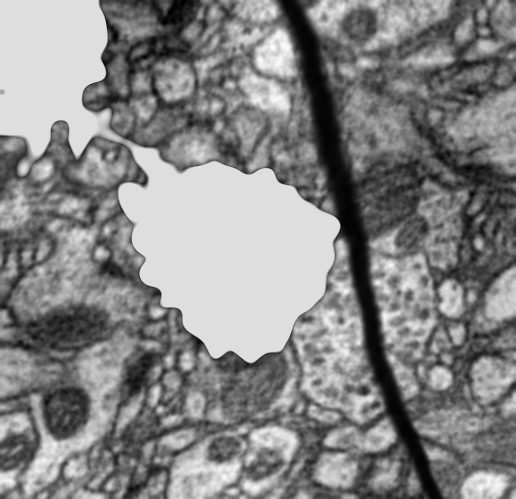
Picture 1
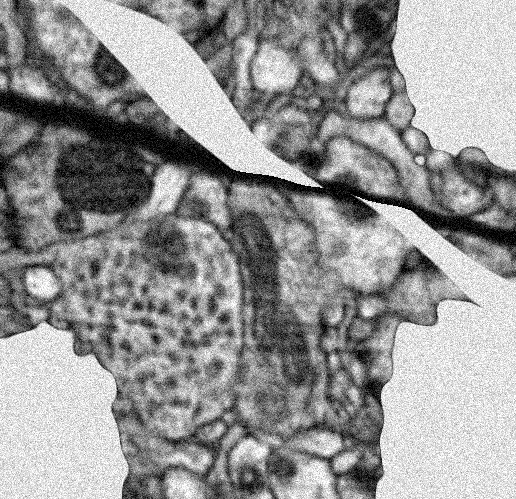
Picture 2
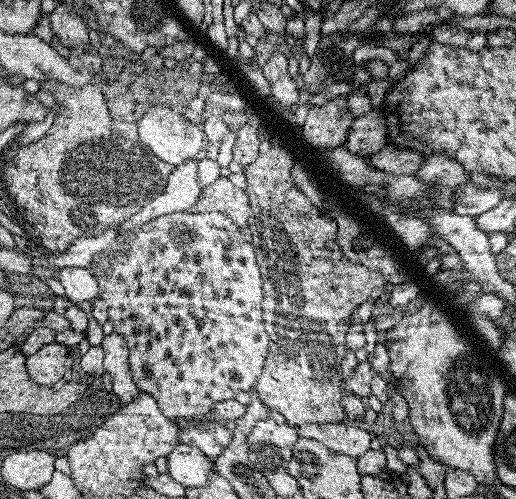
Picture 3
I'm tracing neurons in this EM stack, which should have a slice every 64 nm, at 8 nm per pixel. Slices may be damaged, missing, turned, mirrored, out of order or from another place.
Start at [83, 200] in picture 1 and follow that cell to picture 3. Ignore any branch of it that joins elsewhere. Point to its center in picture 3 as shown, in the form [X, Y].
[499, 219]

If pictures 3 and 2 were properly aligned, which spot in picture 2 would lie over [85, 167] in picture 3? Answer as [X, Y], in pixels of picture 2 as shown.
[77, 171]

